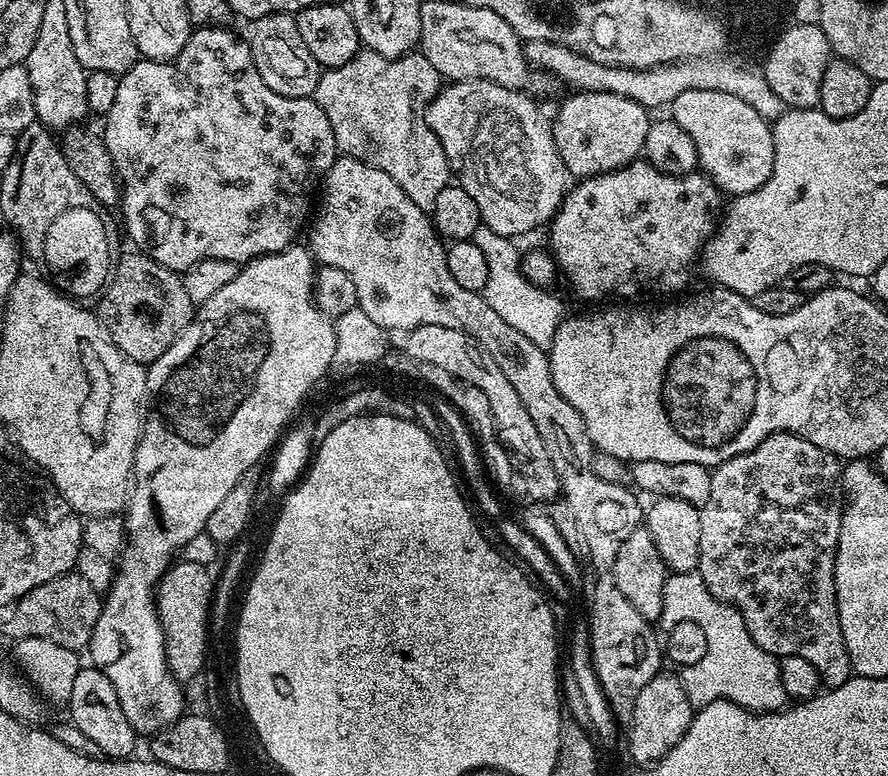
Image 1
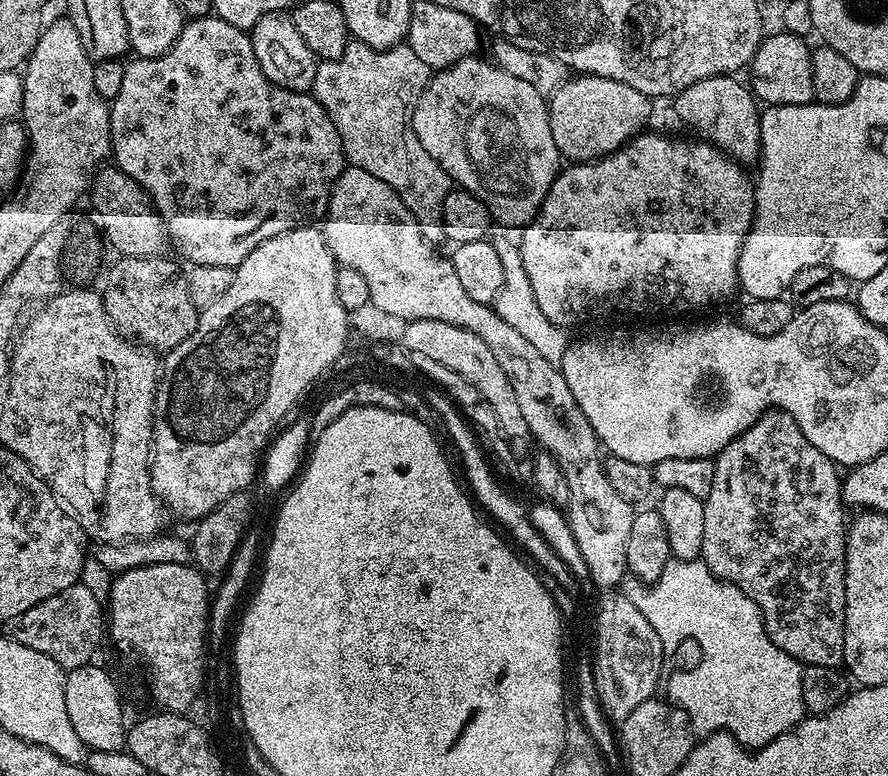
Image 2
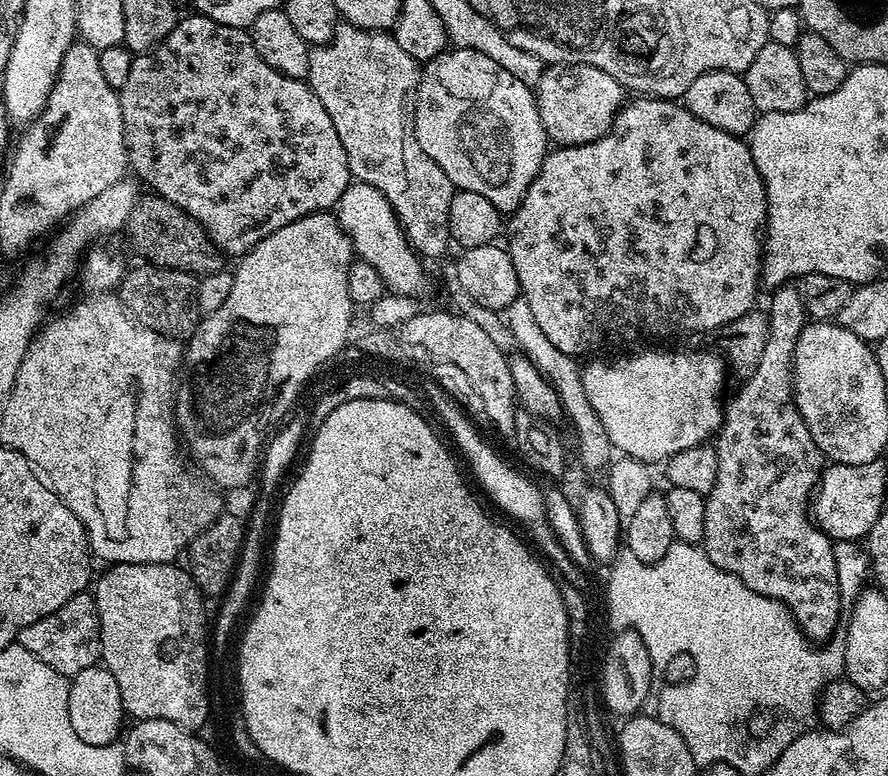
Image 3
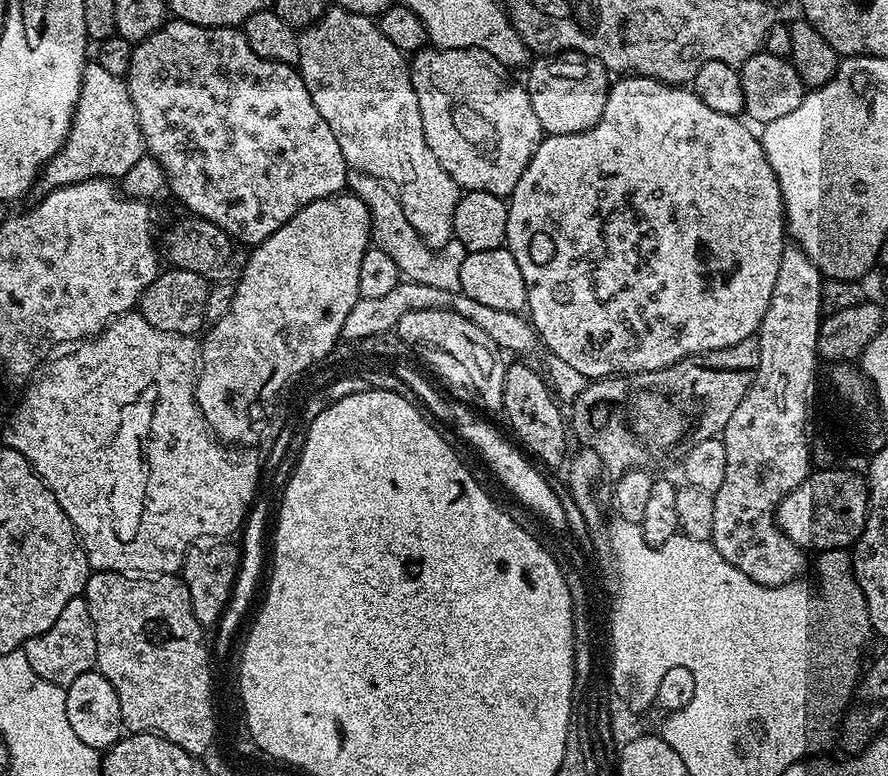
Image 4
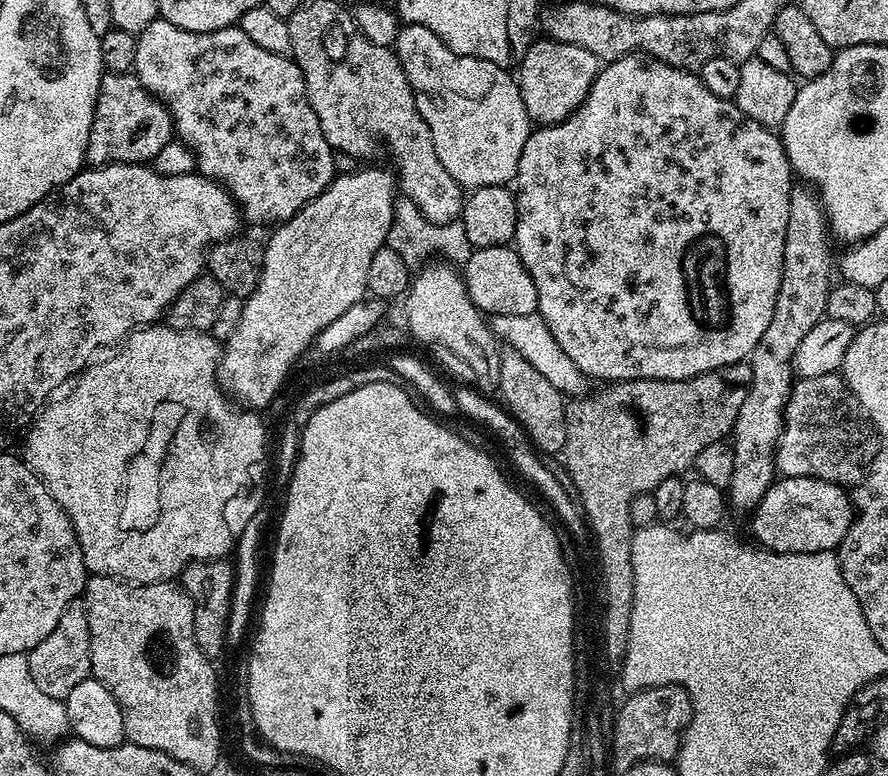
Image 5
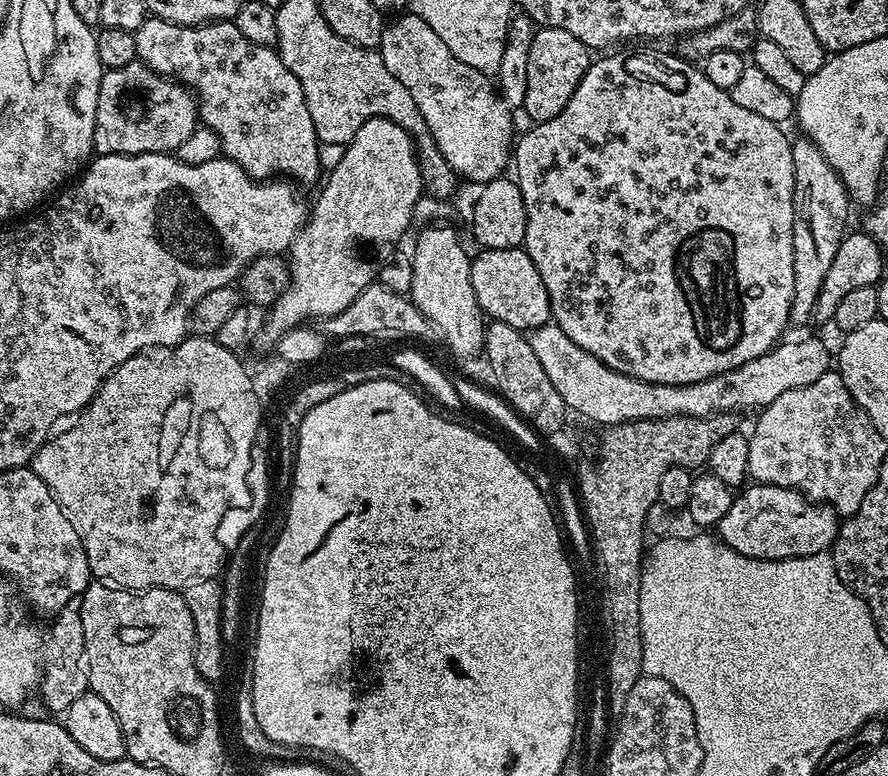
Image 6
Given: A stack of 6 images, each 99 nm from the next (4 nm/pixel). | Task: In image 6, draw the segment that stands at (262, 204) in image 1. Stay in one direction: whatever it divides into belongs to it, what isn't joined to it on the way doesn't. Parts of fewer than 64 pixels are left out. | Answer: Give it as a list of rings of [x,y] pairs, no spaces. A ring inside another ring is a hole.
[[[149,18],[144,21],[143,26],[136,31],[136,41],[138,42],[139,63],[145,64],[147,68],[154,70],[160,76],[179,80],[185,88],[195,93],[198,97],[199,123],[203,127],[212,128],[214,134],[218,134],[221,153],[227,159],[235,162],[247,176],[251,176],[254,180],[265,182],[273,178],[287,178],[289,181],[299,182],[301,185],[303,185],[302,183],[312,184],[316,179],[318,179],[317,181],[321,179],[322,169],[319,164],[319,148],[321,143],[320,139],[316,137],[314,122],[310,122],[310,110],[306,110],[306,98],[302,94],[302,82],[298,82],[298,78],[294,78],[294,74],[290,74],[290,70],[286,70],[280,53],[276,51],[275,47],[267,48],[266,46],[258,46],[254,42],[250,42],[239,32],[235,22],[209,22],[199,26],[185,26],[175,24],[169,20],[157,20],[155,18]]]

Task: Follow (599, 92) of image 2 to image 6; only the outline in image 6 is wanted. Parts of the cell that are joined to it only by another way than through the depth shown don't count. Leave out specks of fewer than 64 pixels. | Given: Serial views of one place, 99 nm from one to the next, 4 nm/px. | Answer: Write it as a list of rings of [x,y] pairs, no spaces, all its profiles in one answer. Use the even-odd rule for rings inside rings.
[[[537,27],[534,42],[530,42],[523,115],[528,115],[532,124],[541,124],[562,114],[574,90],[578,90],[578,82],[582,82],[582,74],[586,74],[589,63],[590,49],[578,42],[574,34],[566,34],[561,28]]]

